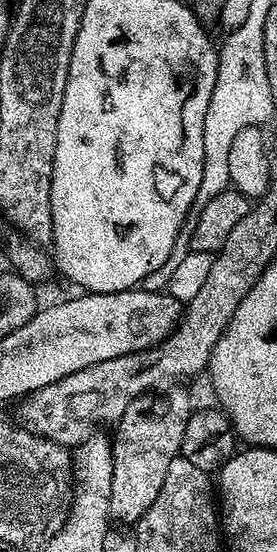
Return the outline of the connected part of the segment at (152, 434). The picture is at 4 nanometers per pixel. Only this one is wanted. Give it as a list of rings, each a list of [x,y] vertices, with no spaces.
[[[172,387],[159,395],[155,392],[145,393],[126,407],[115,430],[117,433],[111,434],[114,479],[110,481],[110,511],[113,522],[121,521],[128,527],[135,526],[150,503],[158,499],[158,491],[162,491],[170,463],[180,456],[182,435],[186,435],[190,412],[188,397],[180,389],[183,388]]]

